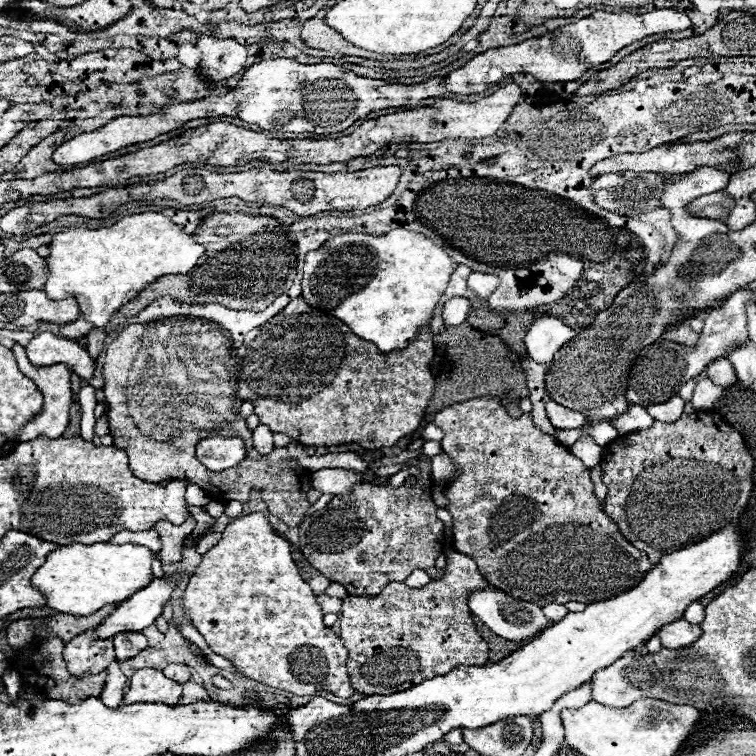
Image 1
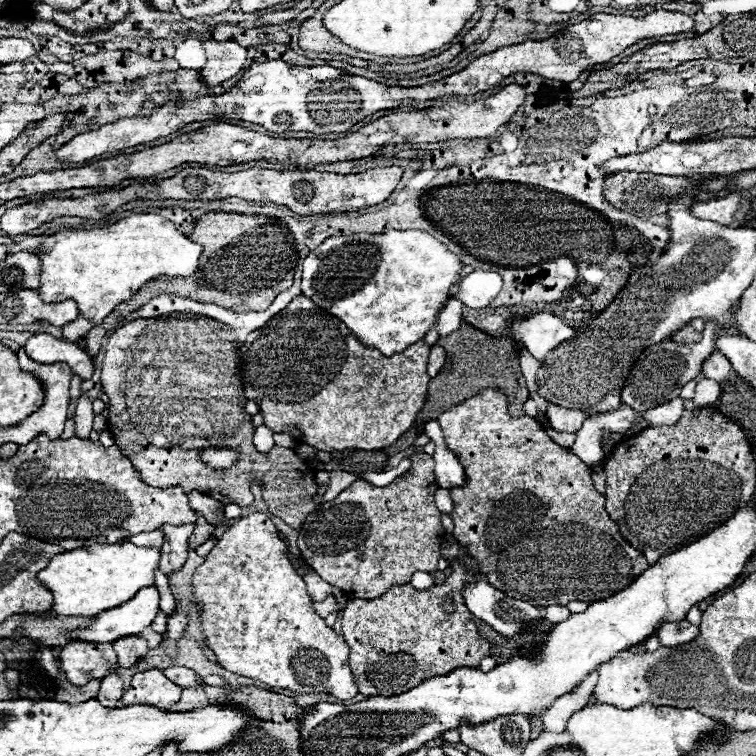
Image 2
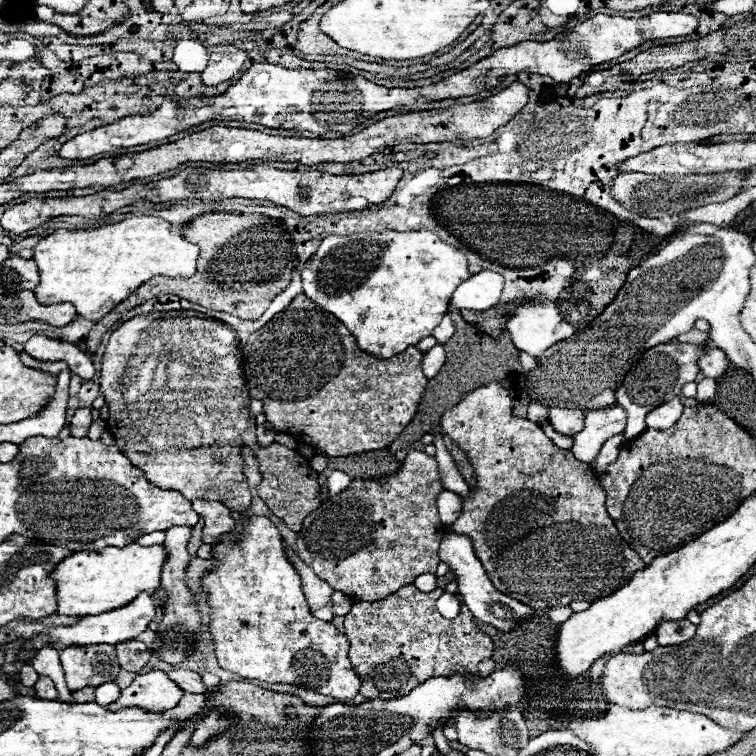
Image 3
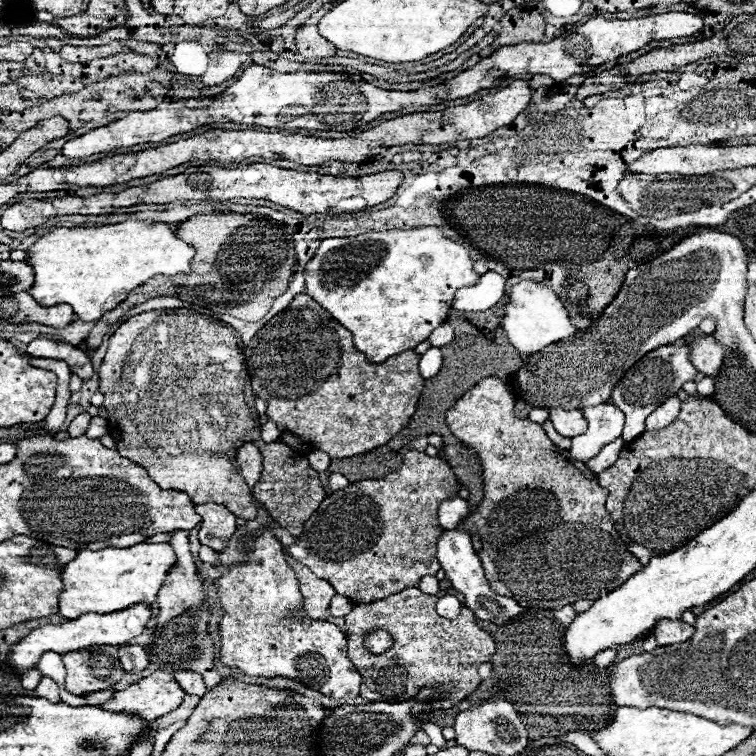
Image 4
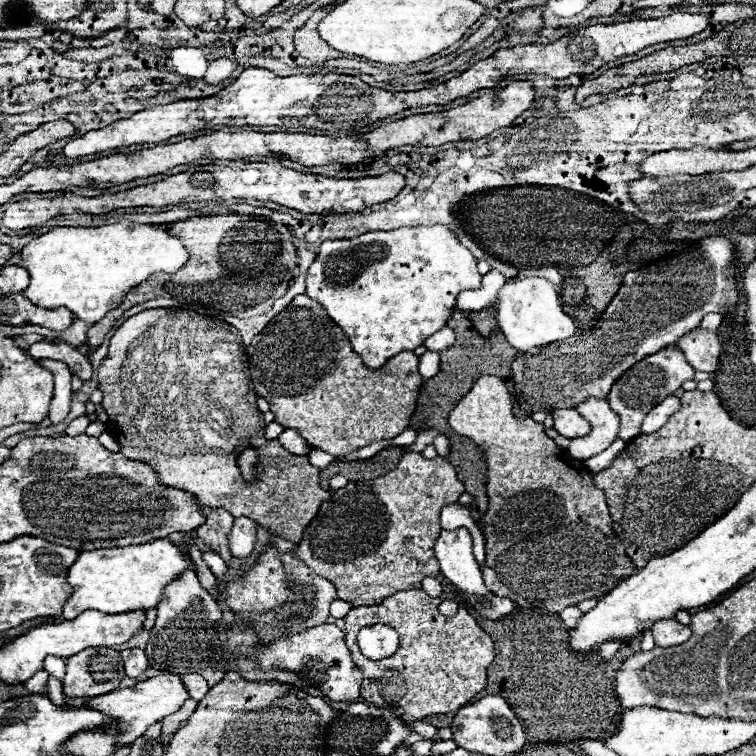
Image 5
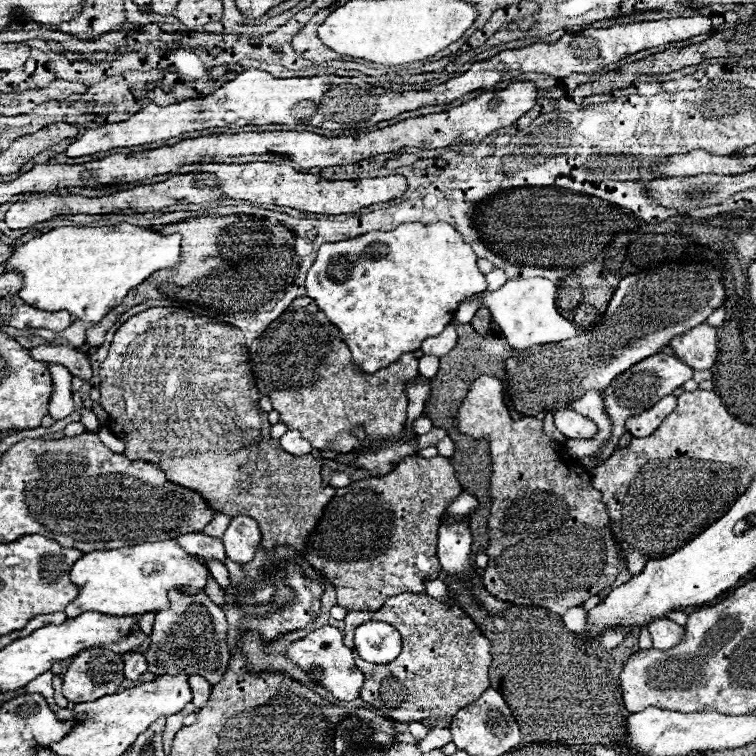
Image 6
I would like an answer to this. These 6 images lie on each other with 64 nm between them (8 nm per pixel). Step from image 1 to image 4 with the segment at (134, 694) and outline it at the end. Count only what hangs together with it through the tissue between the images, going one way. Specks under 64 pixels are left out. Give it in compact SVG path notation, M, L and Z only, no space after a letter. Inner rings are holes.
M158 670L152 675L134 682L126 690L114 694L114 698L102 704L110 712L128 712L152 722L182 704L184 690L176 684L171 673Z

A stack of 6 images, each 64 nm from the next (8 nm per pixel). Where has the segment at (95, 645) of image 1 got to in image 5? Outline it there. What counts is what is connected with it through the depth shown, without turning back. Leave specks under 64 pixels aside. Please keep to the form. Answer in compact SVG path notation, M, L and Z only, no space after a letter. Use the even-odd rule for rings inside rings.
M106 646L86 648L80 654L66 658L66 696L102 696L118 688L124 678L120 654Z

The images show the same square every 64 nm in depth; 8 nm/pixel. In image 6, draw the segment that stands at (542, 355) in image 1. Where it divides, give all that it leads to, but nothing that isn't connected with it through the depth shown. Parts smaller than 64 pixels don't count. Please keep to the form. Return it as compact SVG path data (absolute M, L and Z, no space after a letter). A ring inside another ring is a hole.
M516 278L508 280L500 290L484 294L482 306L492 312L494 322L502 328L508 344L516 350L526 350L536 344L552 344L574 338L578 328L560 316L556 308L556 284L546 278Z

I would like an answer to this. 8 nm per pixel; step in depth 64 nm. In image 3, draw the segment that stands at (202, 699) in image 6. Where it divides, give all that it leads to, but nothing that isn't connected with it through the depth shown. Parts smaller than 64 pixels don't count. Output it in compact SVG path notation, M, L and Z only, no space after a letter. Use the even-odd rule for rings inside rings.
M178 668L178 670L170 670L168 676L170 676L170 680L174 680L186 692L192 692L192 694L204 694L206 692L206 686L202 684L200 674L192 672L192 670Z

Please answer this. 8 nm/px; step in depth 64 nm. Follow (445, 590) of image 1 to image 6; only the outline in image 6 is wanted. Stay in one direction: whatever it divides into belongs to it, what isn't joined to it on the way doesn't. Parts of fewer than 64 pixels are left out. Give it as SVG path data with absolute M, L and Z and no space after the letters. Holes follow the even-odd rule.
M402 592L388 598L376 612L348 612L344 624L344 645L352 650L356 666L366 676L360 698L396 722L410 724L430 716L454 716L460 708L478 700L490 686L490 640L484 638L472 618L458 606L448 608L444 602L438 602L424 592ZM366 620L392 624L400 632L402 652L396 660L388 664L368 664L358 656L354 650L354 632Z

